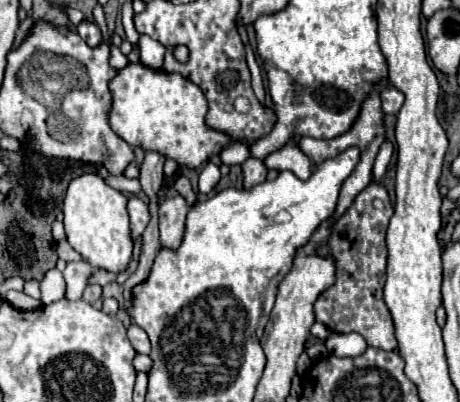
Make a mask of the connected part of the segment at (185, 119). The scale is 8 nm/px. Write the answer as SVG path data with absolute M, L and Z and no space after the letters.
M142 63L126 65L110 83L110 91L114 97L110 125L130 145L142 145L144 151L148 147L164 151L166 157L178 161L180 165L196 169L206 163L210 155L220 153L220 149L230 143L228 135L204 125L208 103L206 99L196 99L202 91L188 83L182 75L154 71Z

